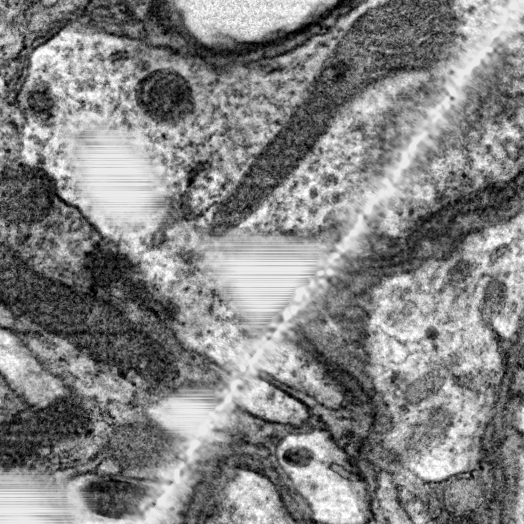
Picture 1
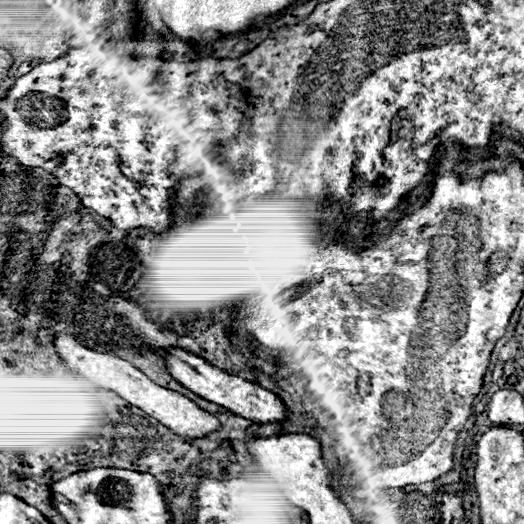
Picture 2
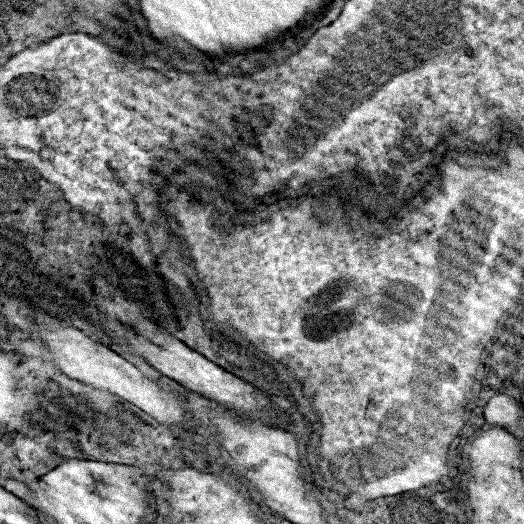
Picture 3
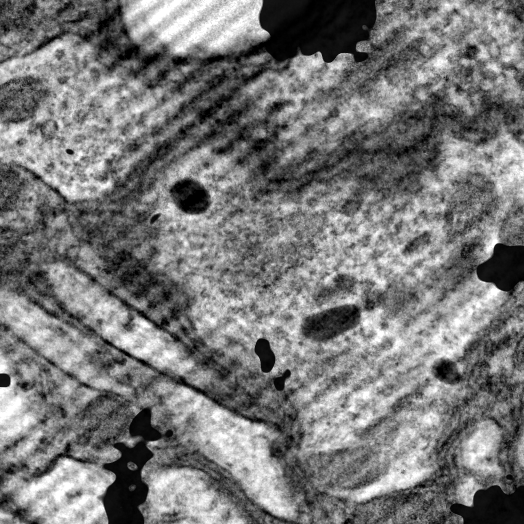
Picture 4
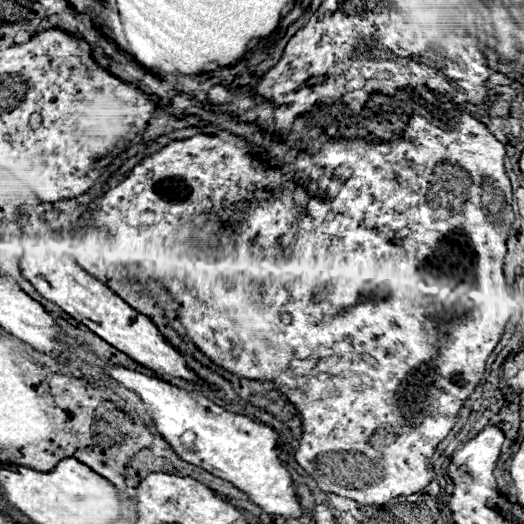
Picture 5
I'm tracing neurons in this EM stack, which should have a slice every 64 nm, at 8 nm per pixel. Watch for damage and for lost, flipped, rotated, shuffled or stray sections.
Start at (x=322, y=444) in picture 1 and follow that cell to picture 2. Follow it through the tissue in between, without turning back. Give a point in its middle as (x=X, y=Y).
(x=295, y=464)

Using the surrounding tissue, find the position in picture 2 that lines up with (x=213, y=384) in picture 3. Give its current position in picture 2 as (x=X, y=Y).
(x=221, y=389)

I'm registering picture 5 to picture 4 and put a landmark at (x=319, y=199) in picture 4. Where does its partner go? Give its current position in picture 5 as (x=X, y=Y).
(x=300, y=188)

